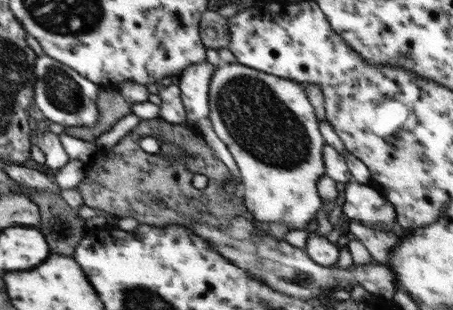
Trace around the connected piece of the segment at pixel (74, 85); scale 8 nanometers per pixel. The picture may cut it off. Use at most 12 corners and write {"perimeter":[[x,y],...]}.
{"perimeter":[[47,56],[35,105],[61,126],[97,126],[103,86]]}

